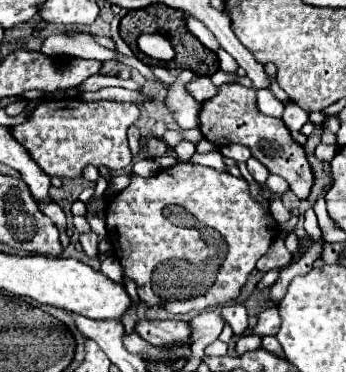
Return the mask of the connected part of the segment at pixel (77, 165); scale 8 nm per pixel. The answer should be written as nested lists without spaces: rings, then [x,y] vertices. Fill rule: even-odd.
[[[79,99],[41,101],[25,123],[11,127],[11,133],[47,175],[71,179],[79,177],[89,163],[95,167],[105,165],[107,169],[125,169],[133,157],[127,145],[127,129],[137,119],[139,109],[135,103],[83,103]]]

